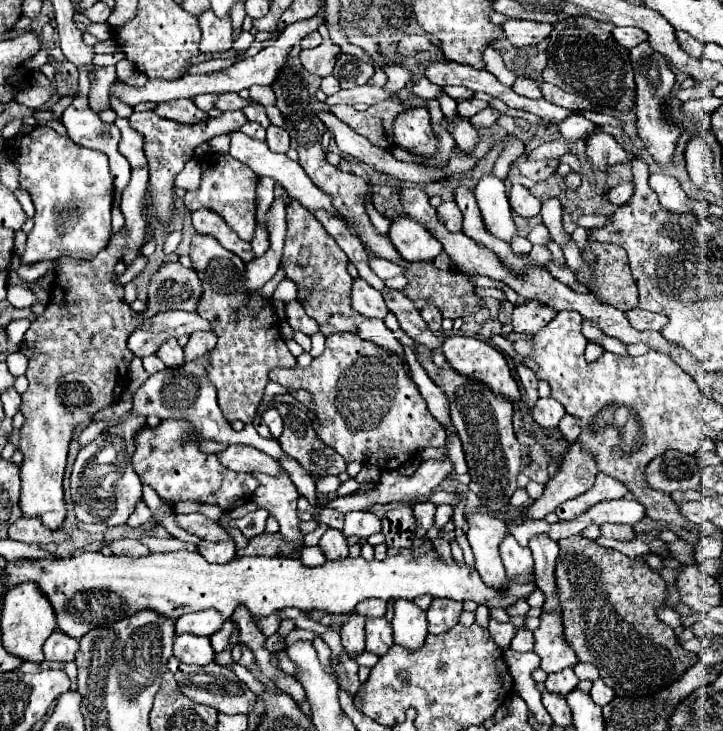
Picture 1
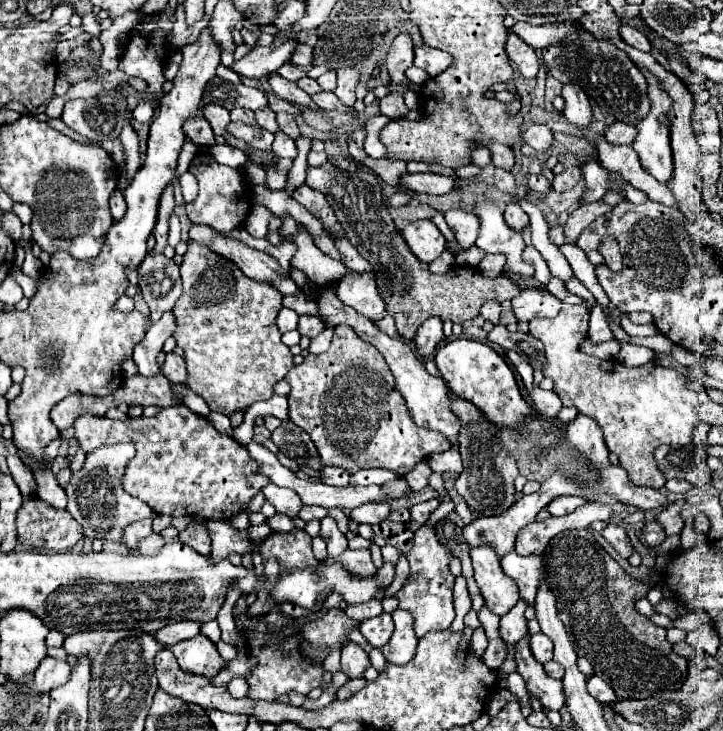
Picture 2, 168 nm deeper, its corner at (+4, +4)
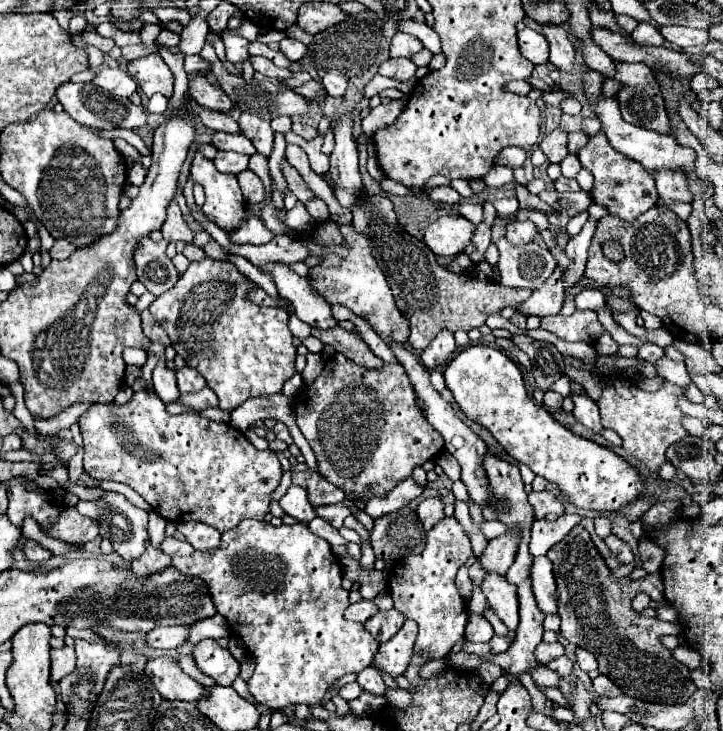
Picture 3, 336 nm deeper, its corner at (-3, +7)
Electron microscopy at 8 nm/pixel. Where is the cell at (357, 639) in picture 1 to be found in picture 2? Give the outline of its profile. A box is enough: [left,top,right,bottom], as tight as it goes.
[342,641,370,677]

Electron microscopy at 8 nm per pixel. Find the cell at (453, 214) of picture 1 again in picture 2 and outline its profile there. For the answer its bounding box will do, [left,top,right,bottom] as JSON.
[444,209,478,249]

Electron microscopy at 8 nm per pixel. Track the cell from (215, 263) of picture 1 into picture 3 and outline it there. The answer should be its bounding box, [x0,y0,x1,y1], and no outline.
[149,258,297,412]

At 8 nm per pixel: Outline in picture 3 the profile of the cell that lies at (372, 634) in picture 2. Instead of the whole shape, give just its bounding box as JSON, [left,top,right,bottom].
[365,608,405,642]

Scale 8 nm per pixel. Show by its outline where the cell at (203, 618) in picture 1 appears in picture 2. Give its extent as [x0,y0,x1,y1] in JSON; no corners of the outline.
[156,621,202,645]

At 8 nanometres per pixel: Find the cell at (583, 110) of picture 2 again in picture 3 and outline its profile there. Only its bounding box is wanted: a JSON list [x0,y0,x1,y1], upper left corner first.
[541,24,581,76]

